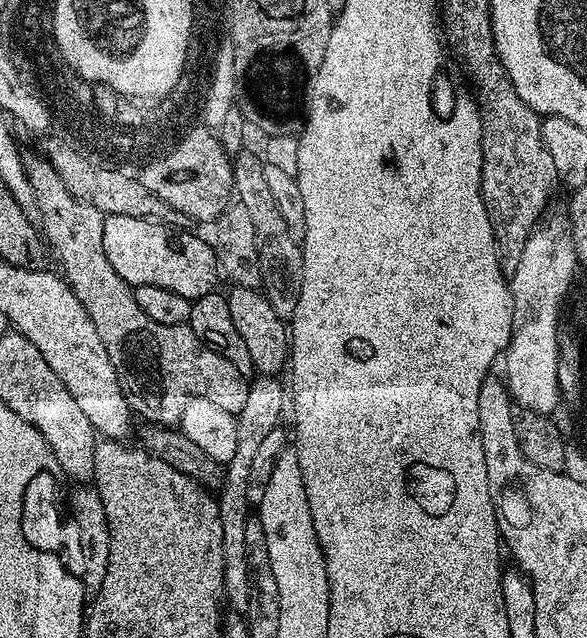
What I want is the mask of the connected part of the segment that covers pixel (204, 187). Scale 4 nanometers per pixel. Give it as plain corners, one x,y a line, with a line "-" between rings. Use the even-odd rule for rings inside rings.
199,125
187,131
169,151
147,161
145,169
139,172
138,182
148,196
156,195
173,210
210,224
232,202
235,190
233,159
219,142
218,134

